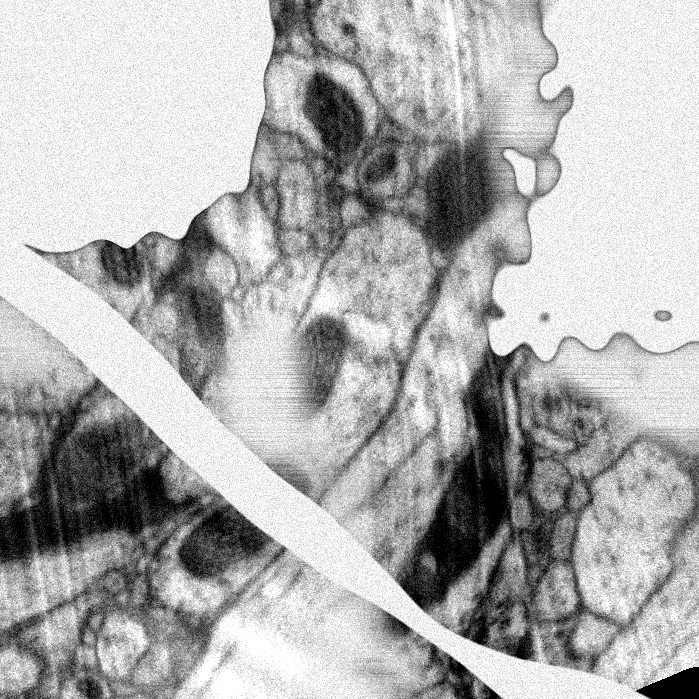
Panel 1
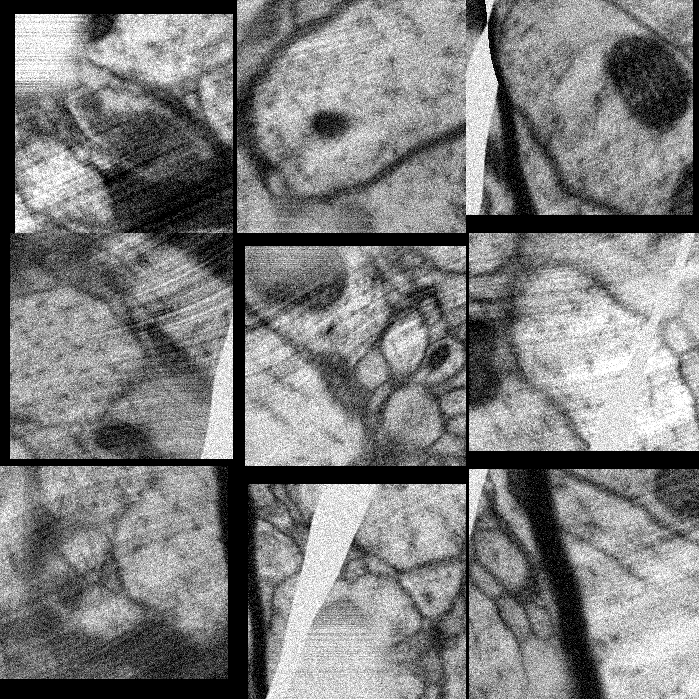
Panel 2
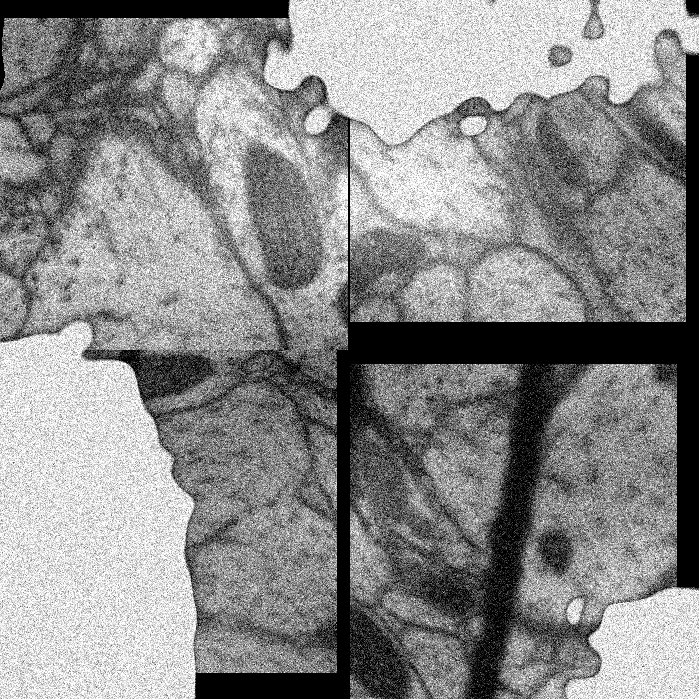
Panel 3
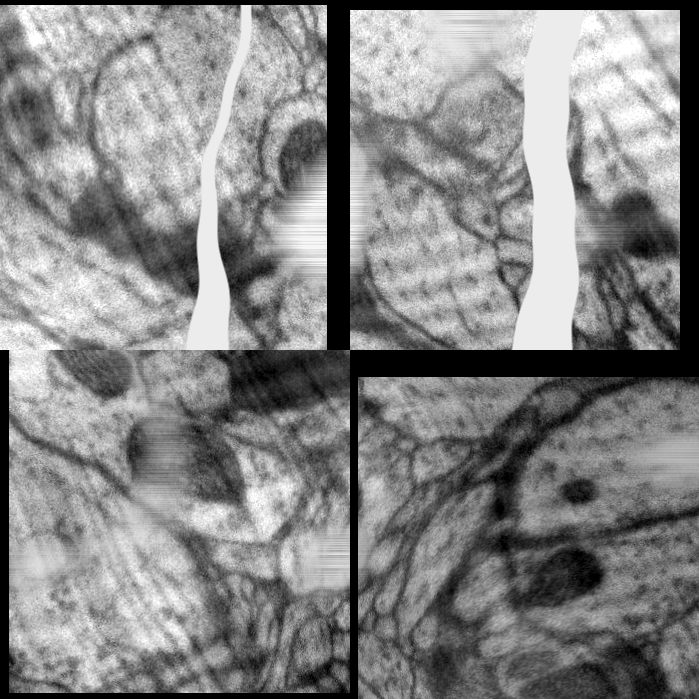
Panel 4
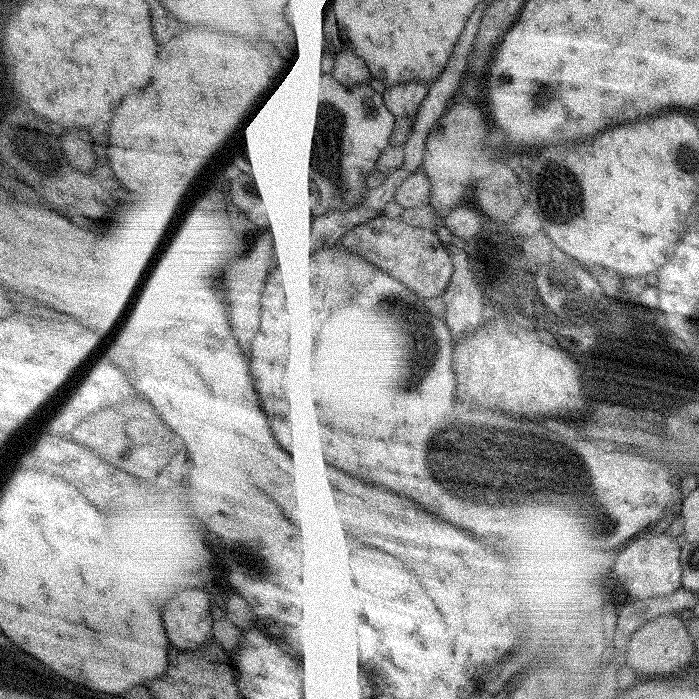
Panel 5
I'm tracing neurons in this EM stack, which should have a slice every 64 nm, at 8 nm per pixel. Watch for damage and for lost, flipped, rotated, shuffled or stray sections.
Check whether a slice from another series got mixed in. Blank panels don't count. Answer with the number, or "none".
none

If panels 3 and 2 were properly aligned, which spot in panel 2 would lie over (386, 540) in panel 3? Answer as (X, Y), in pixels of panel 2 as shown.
(72, 142)

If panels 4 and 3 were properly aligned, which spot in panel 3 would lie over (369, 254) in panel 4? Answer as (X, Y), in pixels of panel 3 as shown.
(427, 232)

